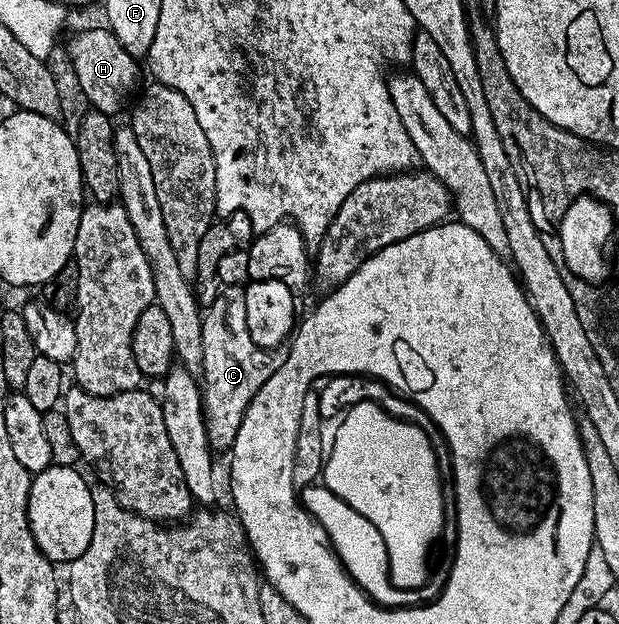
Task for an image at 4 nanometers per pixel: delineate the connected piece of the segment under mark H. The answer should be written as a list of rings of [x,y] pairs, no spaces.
[[[102,25],[74,36],[68,53],[73,60],[72,69],[76,81],[88,101],[87,104],[108,116],[115,116],[136,83],[139,65],[137,58],[122,47],[111,29]]]

